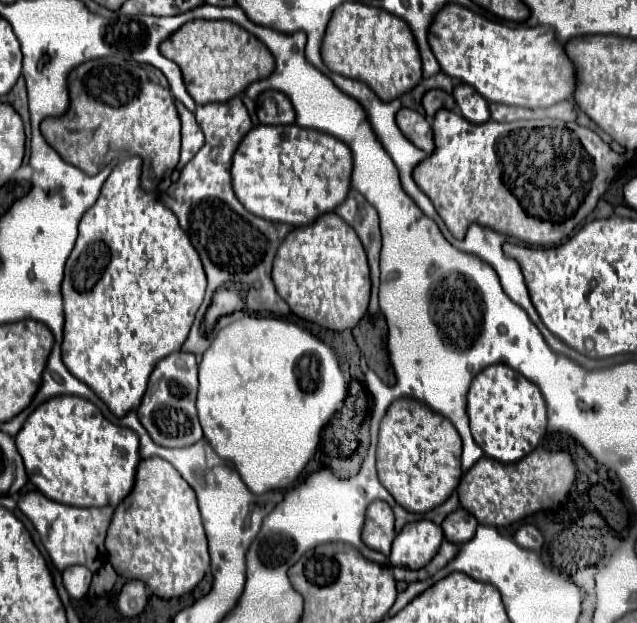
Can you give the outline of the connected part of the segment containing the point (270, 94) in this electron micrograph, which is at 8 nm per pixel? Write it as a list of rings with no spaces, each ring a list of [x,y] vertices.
[[[265,91],[257,99],[257,117],[265,125],[291,125],[295,111],[287,95],[281,91]]]

